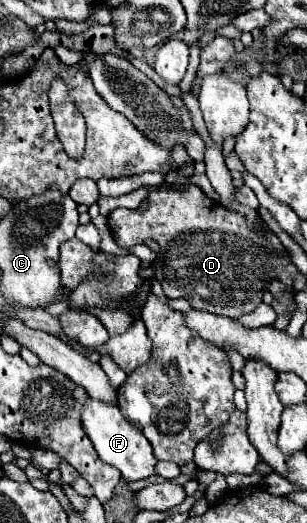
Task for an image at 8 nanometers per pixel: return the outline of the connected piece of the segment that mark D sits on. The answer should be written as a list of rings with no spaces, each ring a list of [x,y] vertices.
[[[169,184],[149,186],[145,208],[115,208],[107,216],[107,224],[121,248],[155,240],[161,250],[155,260],[155,278],[161,282],[163,292],[217,316],[239,318],[253,312],[263,302],[269,284],[283,272],[283,264],[291,262],[289,252],[279,256],[269,244],[265,234],[273,232],[263,220],[259,220],[259,226],[247,224],[243,214],[223,208],[205,196],[199,186],[183,190]]]

